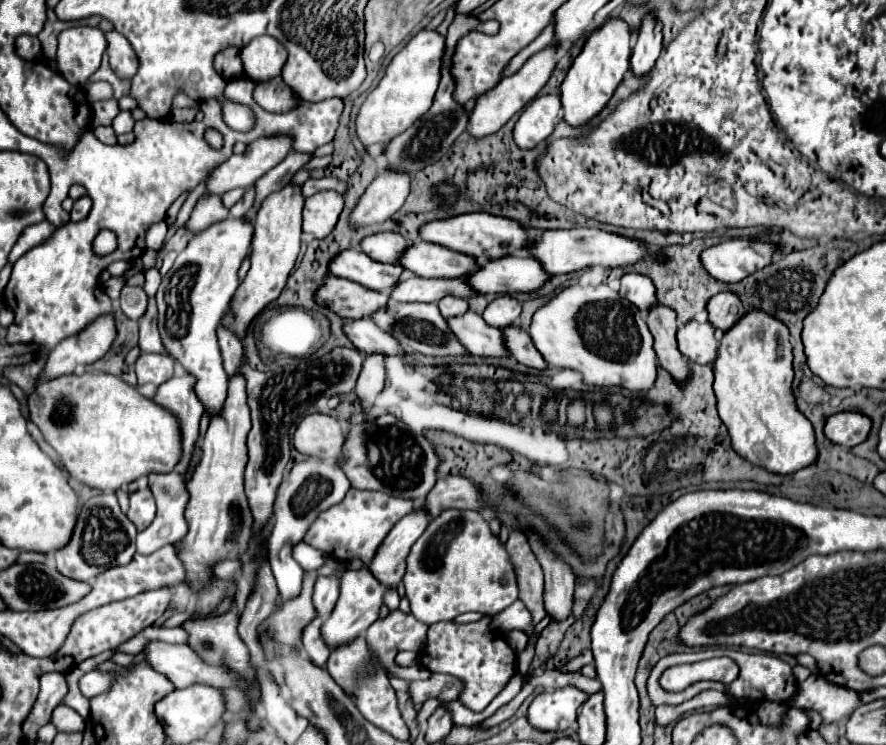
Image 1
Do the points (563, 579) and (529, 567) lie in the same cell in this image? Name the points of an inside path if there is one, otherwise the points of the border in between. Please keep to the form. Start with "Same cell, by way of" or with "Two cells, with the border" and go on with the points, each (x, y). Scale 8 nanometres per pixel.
Two cells, with the border (526, 534), (531, 550), (533, 550), (542, 566), (545, 579), (543, 600), (547, 614)

